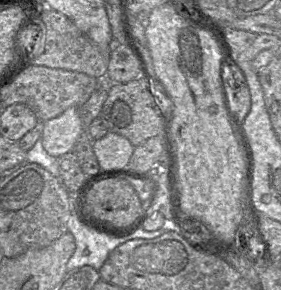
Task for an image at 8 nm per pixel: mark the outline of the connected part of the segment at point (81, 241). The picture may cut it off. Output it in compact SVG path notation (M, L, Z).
M71 200L68 232L74 236L75 251L67 262L67 272L82 266L91 266L99 270L110 253L124 242L138 238L153 239L169 230L170 222L165 218L165 224L161 229L147 231L141 228L126 237L110 237L83 225L75 215Z

